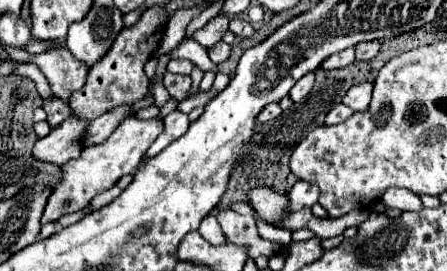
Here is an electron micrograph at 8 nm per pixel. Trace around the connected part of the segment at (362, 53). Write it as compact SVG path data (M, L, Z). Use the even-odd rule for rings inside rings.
M372 40L372 42L362 42L356 44L356 60L372 60L380 50L380 42Z

